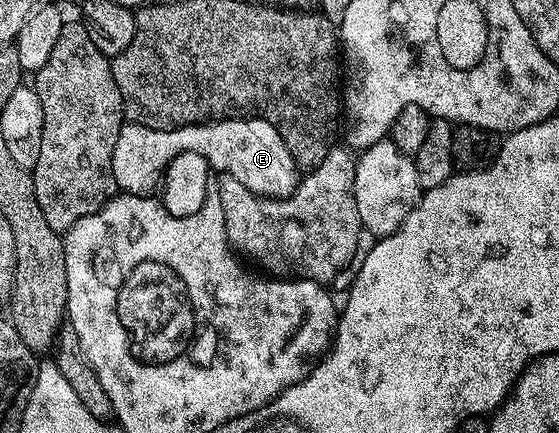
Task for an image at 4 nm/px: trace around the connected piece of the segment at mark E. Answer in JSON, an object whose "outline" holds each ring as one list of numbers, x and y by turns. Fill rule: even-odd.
{"outline":[[255,118,189,124,187,128,175,130,157,130,141,124,124,123,118,134,118,142,114,142,114,154,112,155,112,173,116,179,117,189,129,196,149,195,153,191,151,188,155,184,156,188,161,183,167,165,184,151,193,151,194,154,200,154,209,167,217,173,228,172,234,178,238,178,238,182,242,182,242,186,246,186,246,190,250,190,255,196,283,198,291,196,296,191,298,169,290,150,286,150,286,142,282,142,275,124]]}

